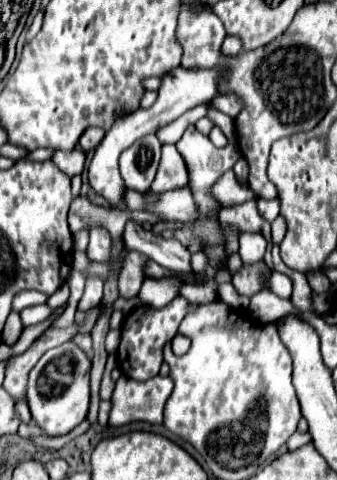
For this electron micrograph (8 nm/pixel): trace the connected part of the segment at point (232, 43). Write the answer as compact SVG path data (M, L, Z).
M226 36L224 44L222 44L222 52L232 56L232 54L238 54L242 50L242 40L238 36Z

